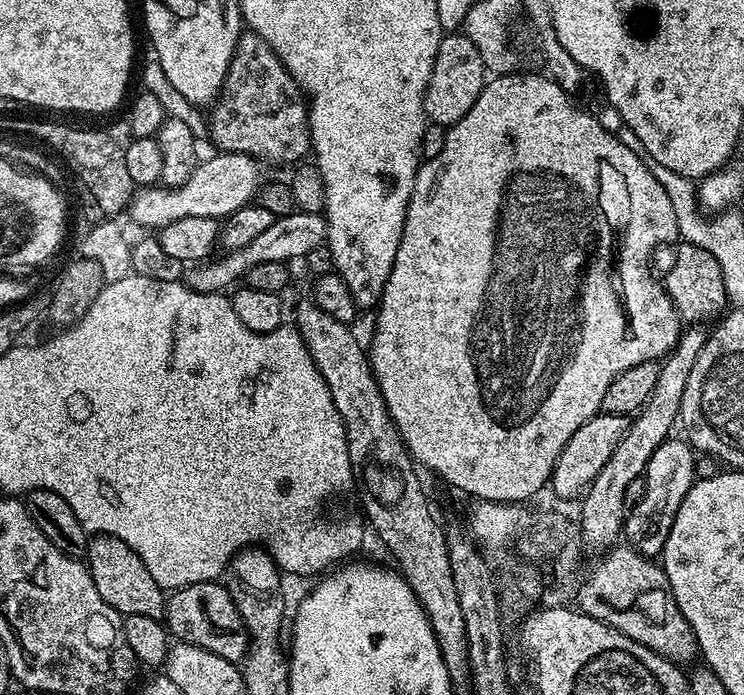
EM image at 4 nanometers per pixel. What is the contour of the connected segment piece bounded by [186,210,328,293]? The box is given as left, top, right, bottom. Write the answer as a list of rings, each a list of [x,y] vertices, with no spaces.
[[[297,210],[288,216],[277,216],[276,221],[267,228],[265,233],[258,234],[258,238],[254,238],[254,242],[250,242],[250,246],[239,248],[233,252],[227,251],[224,254],[224,260],[212,258],[207,262],[193,263],[189,267],[192,269],[188,272],[186,283],[195,292],[223,293],[225,290],[231,289],[237,282],[243,281],[248,269],[258,266],[258,262],[282,264],[293,262],[292,260],[303,261],[310,254],[310,250],[321,247],[325,243],[327,234],[328,222],[321,214],[310,214]]]

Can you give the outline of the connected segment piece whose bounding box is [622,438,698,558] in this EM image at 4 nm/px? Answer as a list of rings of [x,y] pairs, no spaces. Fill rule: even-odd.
[[[669,438],[662,446],[658,446],[658,450],[654,450],[648,463],[648,470],[642,477],[644,482],[642,498],[636,504],[631,505],[630,511],[624,518],[622,536],[627,547],[649,558],[659,557],[663,553],[666,538],[670,538],[670,530],[678,514],[678,506],[682,506],[686,494],[690,494],[693,484],[698,479],[697,453],[687,439],[676,439]]]

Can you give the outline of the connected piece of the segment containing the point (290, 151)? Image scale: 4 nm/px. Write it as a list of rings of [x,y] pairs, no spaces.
[[[245,30],[240,33],[220,95],[210,111],[207,135],[221,153],[237,152],[264,164],[292,165],[309,155],[312,136],[308,133],[305,93],[300,91],[298,82],[294,82],[278,54],[274,54],[272,47],[257,32]]]

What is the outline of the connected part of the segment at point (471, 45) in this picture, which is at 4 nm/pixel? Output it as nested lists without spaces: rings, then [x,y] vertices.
[[[448,34],[438,46],[438,54],[434,58],[434,70],[430,74],[430,82],[424,95],[424,115],[433,124],[451,126],[466,118],[470,106],[478,102],[478,94],[482,94],[486,83],[486,71],[479,54],[478,46],[463,34]]]

